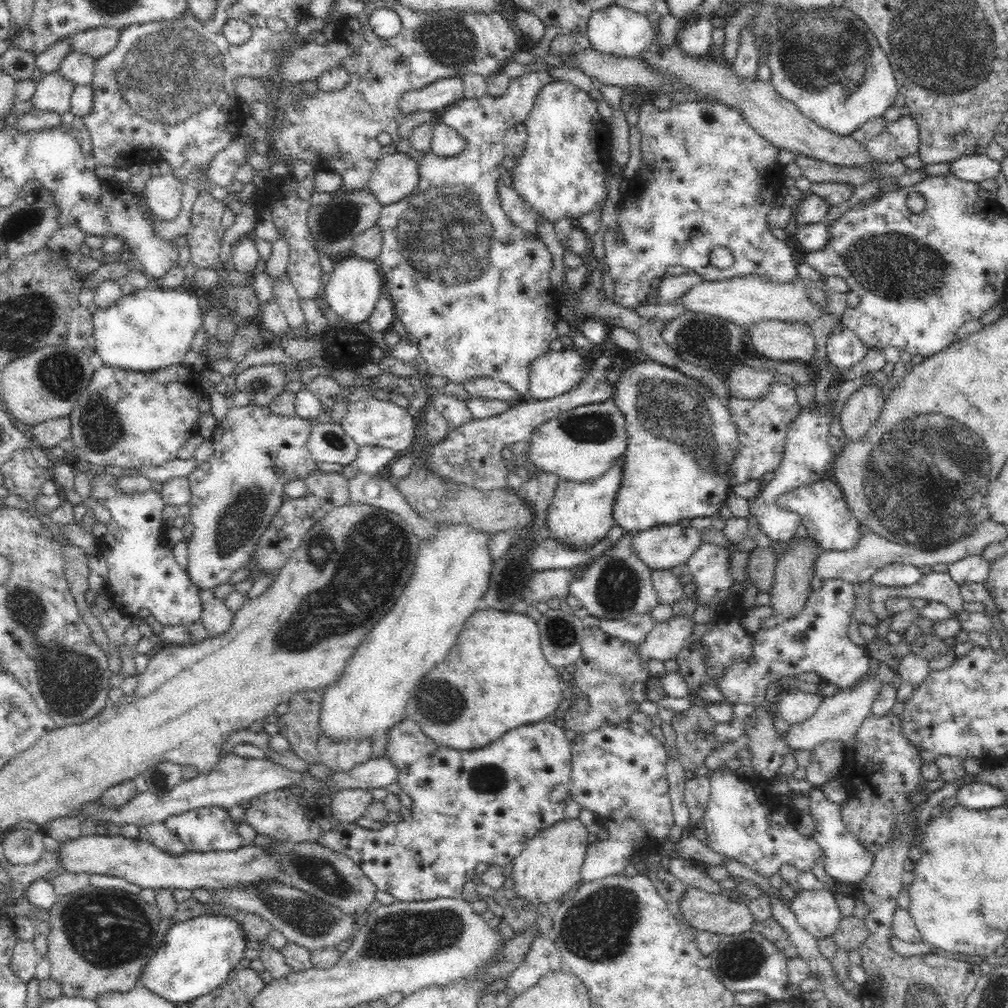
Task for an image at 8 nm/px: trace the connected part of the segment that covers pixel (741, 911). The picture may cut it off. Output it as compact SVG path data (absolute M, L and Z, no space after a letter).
M700 888L684 890L679 898L684 920L696 931L735 935L756 924L746 903L719 894L708 894Z

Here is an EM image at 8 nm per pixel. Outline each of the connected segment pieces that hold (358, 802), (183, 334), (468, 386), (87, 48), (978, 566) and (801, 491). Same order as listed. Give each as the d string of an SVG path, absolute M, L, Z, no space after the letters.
M342 789L332 794L333 824L354 823L362 817L368 805L373 804L374 797L370 789Z
M147 287L122 295L108 308L91 308L96 353L104 364L152 372L184 363L198 328L203 326L203 310L193 292L178 287Z
M474 378L462 382L464 389L472 398L484 398L487 400L512 401L514 404L521 403L525 398L517 395L516 390L506 382L492 378Z
M106 26L77 32L70 38L70 51L80 51L98 59L116 48L120 32L116 27Z
M980 554L970 555L948 564L947 572L956 584L974 588L988 580L989 570L989 562Z
M830 476L776 496L776 505L801 516L802 532L817 540L824 551L850 550L862 536L860 521L848 509L840 485Z

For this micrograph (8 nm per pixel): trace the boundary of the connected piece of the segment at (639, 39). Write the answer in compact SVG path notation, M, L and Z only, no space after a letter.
M618 5L607 6L592 13L586 31L594 50L626 58L638 57L653 42L655 36L653 21L647 16Z

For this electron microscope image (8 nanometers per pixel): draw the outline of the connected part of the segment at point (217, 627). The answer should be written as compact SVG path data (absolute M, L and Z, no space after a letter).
M199 589L202 604L200 621L208 631L208 636L216 637L230 630L232 612L226 608L225 598L218 598L211 589Z

